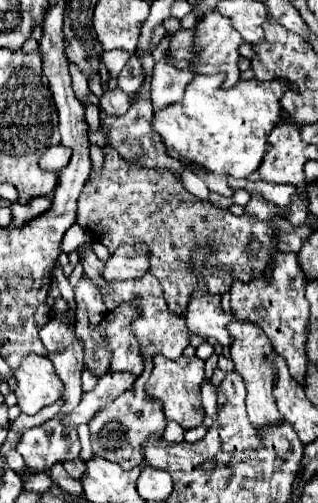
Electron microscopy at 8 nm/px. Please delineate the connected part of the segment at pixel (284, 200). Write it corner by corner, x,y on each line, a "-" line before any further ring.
231,179
231,187
233,189
241,189
245,187
249,193
261,193
267,201
275,203
277,207
287,207
291,203
291,195
297,193
295,187
291,185
279,185
279,183
267,183
267,181
239,181
239,179

